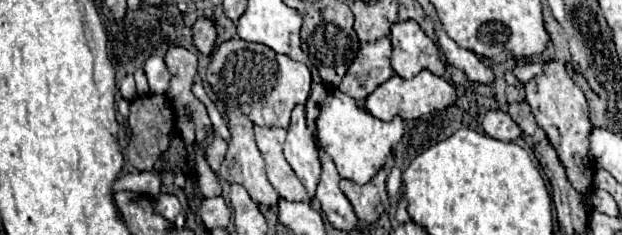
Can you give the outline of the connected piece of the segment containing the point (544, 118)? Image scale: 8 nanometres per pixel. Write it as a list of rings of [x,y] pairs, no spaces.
[[[547,60],[543,72],[525,84],[525,102],[533,108],[537,124],[547,132],[551,144],[555,146],[567,170],[569,182],[577,188],[577,192],[589,190],[593,166],[587,158],[587,132],[591,132],[587,116],[587,100],[581,88],[567,74],[565,66],[559,66],[557,60]]]

